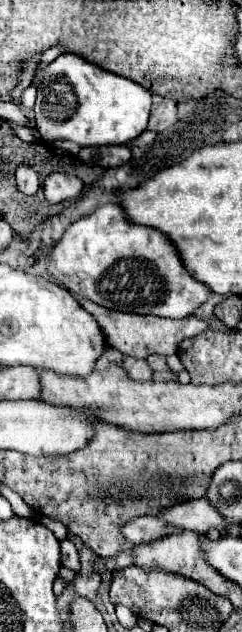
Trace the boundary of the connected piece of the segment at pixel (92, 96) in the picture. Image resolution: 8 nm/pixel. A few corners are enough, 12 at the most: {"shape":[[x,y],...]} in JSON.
{"shape":[[76,54],[42,70],[48,142],[124,146],[152,94]]}

